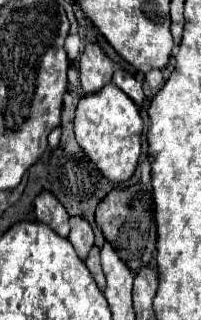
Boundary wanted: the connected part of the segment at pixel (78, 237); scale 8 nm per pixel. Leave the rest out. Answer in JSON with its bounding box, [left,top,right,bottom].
[69,217,93,259]

